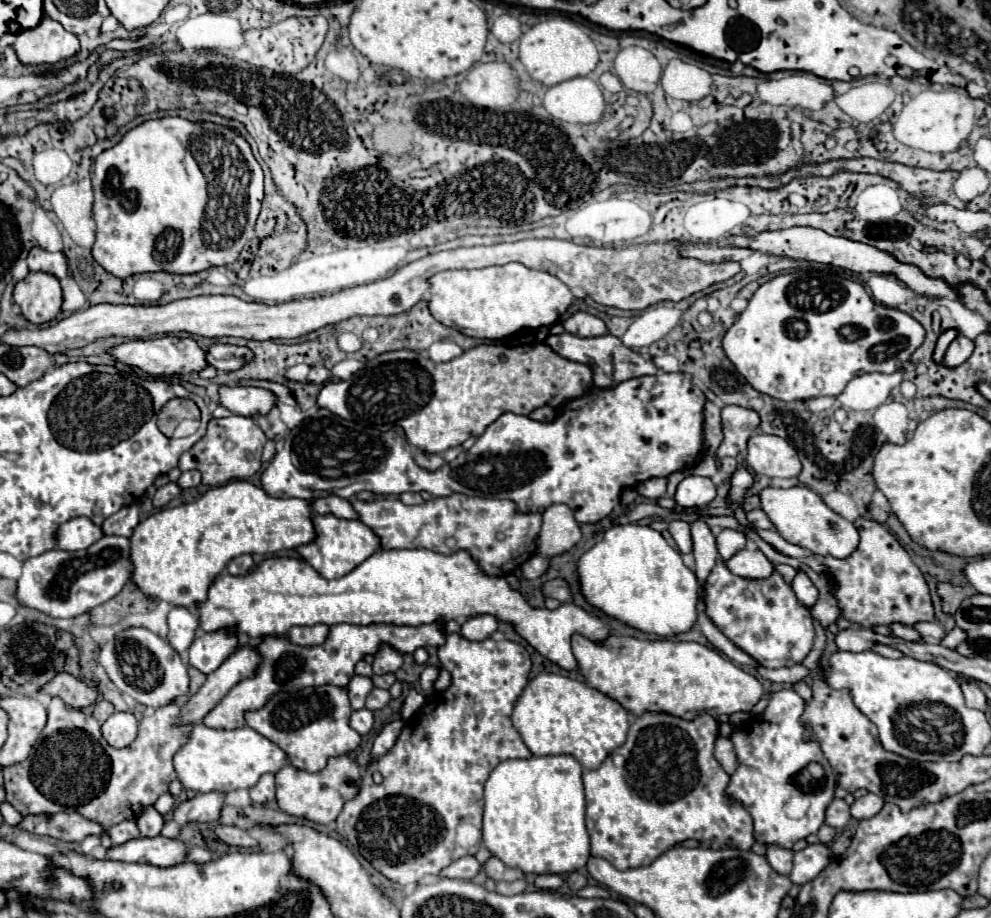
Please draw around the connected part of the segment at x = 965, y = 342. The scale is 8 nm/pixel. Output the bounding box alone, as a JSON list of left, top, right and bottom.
[942,334,974,368]

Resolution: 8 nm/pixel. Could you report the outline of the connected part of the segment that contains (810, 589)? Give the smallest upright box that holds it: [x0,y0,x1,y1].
[792,572,818,608]

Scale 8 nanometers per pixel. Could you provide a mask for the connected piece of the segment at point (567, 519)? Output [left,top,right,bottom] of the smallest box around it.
[537,504,582,558]

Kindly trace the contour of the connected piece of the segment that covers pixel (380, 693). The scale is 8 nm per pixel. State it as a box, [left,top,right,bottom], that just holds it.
[366,690,390,712]

